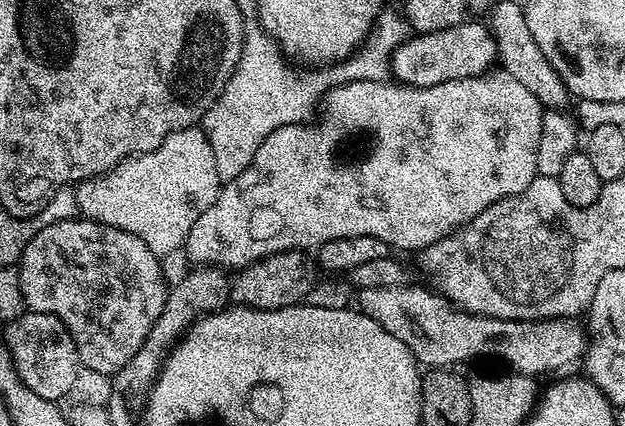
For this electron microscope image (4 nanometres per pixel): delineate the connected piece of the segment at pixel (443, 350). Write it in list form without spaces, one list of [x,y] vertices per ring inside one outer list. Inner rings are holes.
[[[408,284],[405,286],[358,289],[355,294],[355,306],[375,324],[387,328],[395,340],[403,340],[413,353],[418,363],[425,368],[457,368],[460,362],[473,362],[476,358],[502,358],[509,365],[510,371],[519,374],[538,376],[547,370],[559,370],[569,365],[585,353],[587,334],[576,326],[576,321],[567,318],[540,318],[538,322],[516,322],[502,318],[484,318],[482,314],[466,314],[457,309],[448,298],[434,292],[424,290],[421,286]]]

